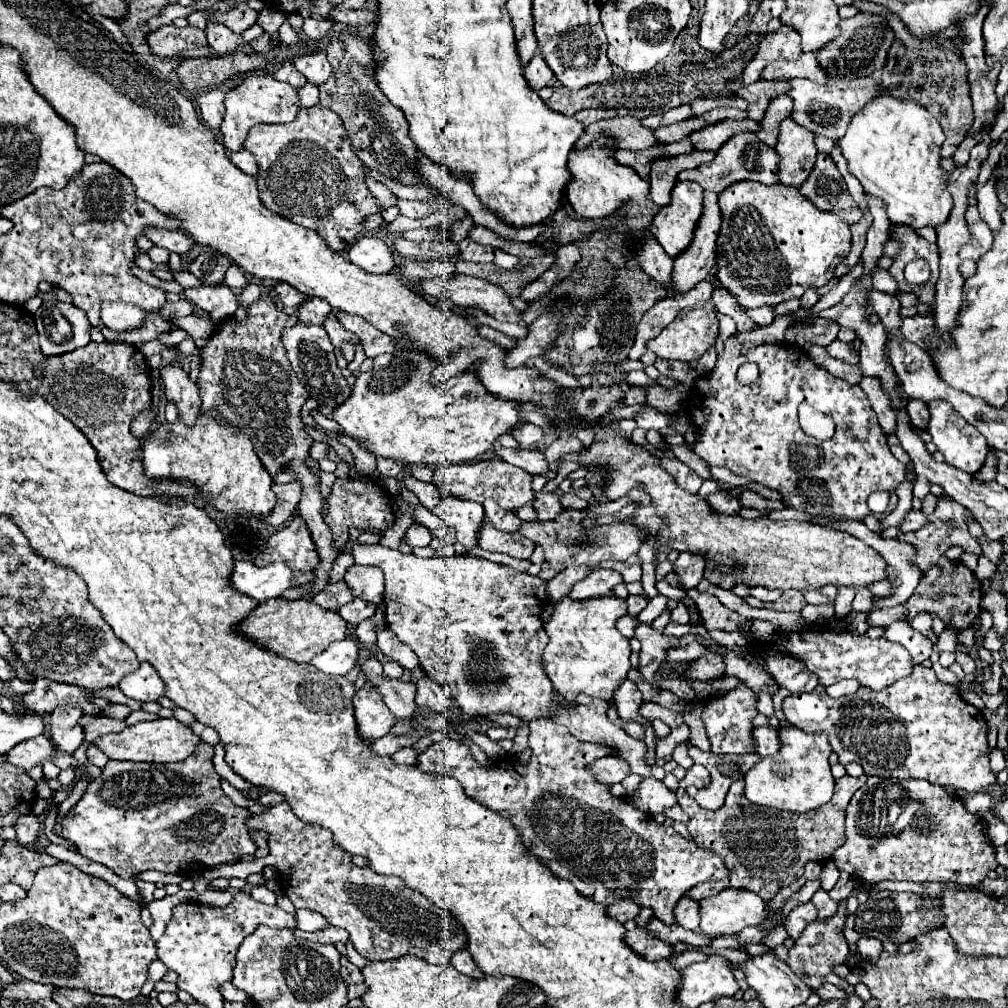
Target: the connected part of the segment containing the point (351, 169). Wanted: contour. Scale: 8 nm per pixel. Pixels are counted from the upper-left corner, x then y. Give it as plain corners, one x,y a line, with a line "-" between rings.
324,106
302,108
288,124
254,126
248,132
244,148
254,154
260,166
260,174
256,178
260,198
266,208
296,224
316,230
334,252
344,252
346,248
350,248
352,242
356,242
356,238
362,234
364,220
372,214
382,212
382,206
366,186
366,176
362,170
364,166
350,148
350,138
344,130
340,116

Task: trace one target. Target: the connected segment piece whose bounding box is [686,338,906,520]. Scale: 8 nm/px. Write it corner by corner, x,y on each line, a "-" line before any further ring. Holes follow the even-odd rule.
728,338
724,342
722,352
718,354
718,362
712,372
702,374
688,398
686,414
690,422
700,432
700,440
694,444
694,452
704,458
710,466
724,466
736,474
742,474
750,480
764,484
766,488
778,490
784,498
784,504
794,510
808,512
812,516
832,516
832,518
854,518
864,520
872,512
866,506
866,500
876,490
890,490
890,504
884,514
874,514
882,520
888,512
896,508
898,496
896,488
904,480
906,466
894,458
886,444
886,434
882,432
876,412
870,406
868,396
860,386
852,386
840,378
834,378
828,370
816,366
808,354
804,354
796,346
786,346
782,342
760,344
748,354
740,354
740,342
736,338
-
744,362
756,362
760,368
758,382
746,386
736,380
736,372
-
810,404
824,414
830,414
836,422
836,434
820,442
804,434
798,426
798,406

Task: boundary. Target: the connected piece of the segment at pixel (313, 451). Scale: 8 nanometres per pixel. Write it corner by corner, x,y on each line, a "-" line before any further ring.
314,442
312,444
312,448
310,448
310,456
314,458
314,460
322,460
324,456
328,458
328,460
332,460
332,462
336,462
336,464
340,464
340,462
344,462
328,444
322,444
322,442

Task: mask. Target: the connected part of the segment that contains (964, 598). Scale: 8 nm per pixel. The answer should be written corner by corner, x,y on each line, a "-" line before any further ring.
942,556
936,566
932,566
922,574
920,584
904,604
906,608
904,620
910,624
916,614
928,612
932,618
940,618
944,622
944,628
952,628
958,632
974,626
980,612
980,600
982,600
982,586
978,578
960,560
950,560

